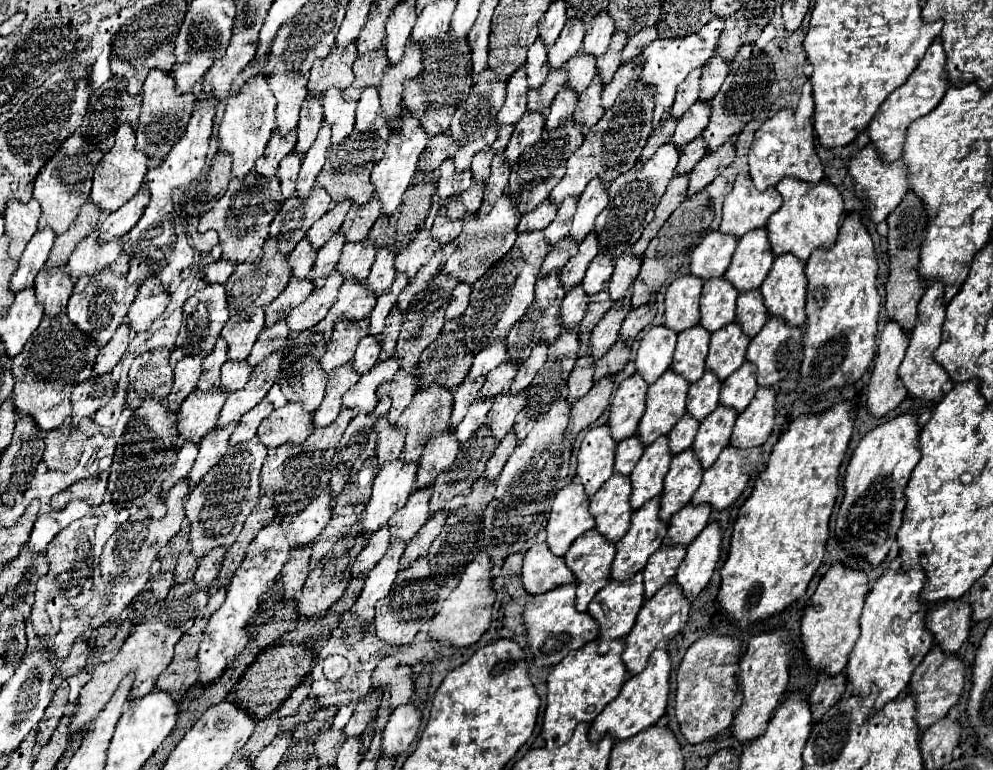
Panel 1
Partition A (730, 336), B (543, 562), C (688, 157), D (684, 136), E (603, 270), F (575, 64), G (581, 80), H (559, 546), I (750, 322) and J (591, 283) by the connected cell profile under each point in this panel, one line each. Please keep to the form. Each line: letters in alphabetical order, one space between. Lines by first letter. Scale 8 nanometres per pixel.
A
B
C
D
E J
F G
H
I

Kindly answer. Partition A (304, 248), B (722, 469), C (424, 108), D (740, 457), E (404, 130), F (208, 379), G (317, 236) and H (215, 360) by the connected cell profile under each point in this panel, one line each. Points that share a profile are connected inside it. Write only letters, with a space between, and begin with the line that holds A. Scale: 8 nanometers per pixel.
A
B D
C
E
F H
G

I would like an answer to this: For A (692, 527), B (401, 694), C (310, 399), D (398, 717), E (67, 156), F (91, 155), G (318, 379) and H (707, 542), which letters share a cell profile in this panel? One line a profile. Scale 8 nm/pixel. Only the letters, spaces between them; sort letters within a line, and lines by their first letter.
A
B
C G
D
E F
H

